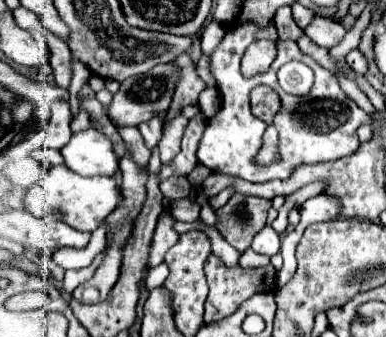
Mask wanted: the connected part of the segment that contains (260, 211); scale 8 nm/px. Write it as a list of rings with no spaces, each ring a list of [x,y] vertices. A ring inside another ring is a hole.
[[[235,193],[227,201],[227,205],[217,209],[215,229],[239,253],[245,253],[251,247],[253,237],[265,227],[269,207],[271,207],[269,199]]]

